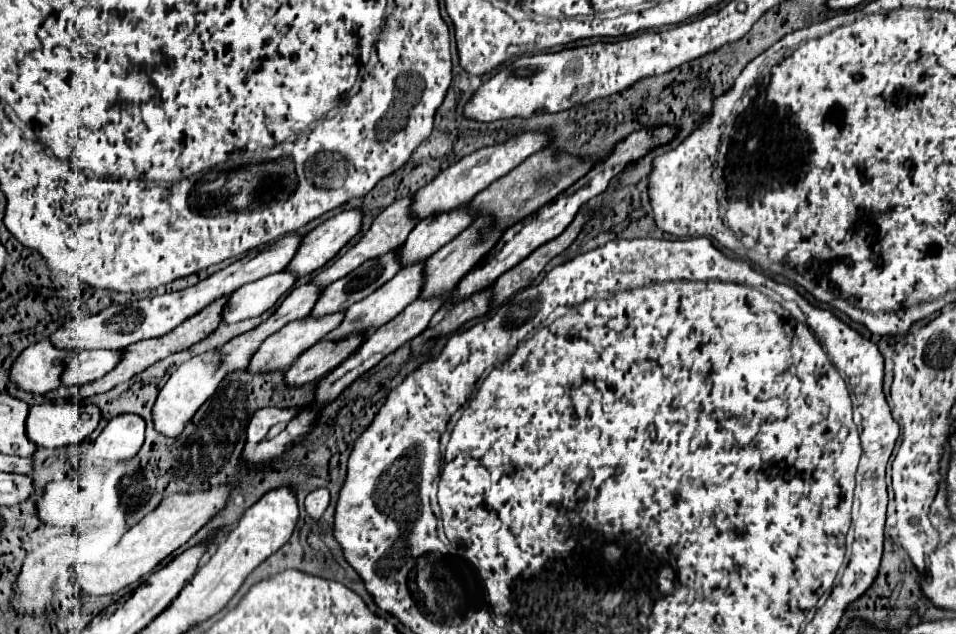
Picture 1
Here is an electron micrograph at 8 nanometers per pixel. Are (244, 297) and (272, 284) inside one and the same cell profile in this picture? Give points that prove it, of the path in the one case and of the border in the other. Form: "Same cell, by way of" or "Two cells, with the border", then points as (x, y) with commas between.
Same cell, by way of (259, 297)

